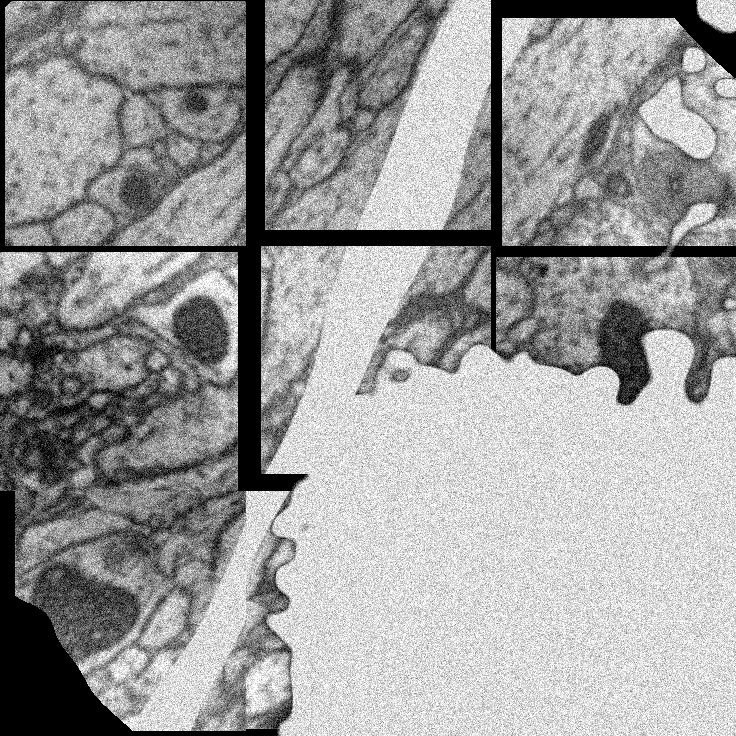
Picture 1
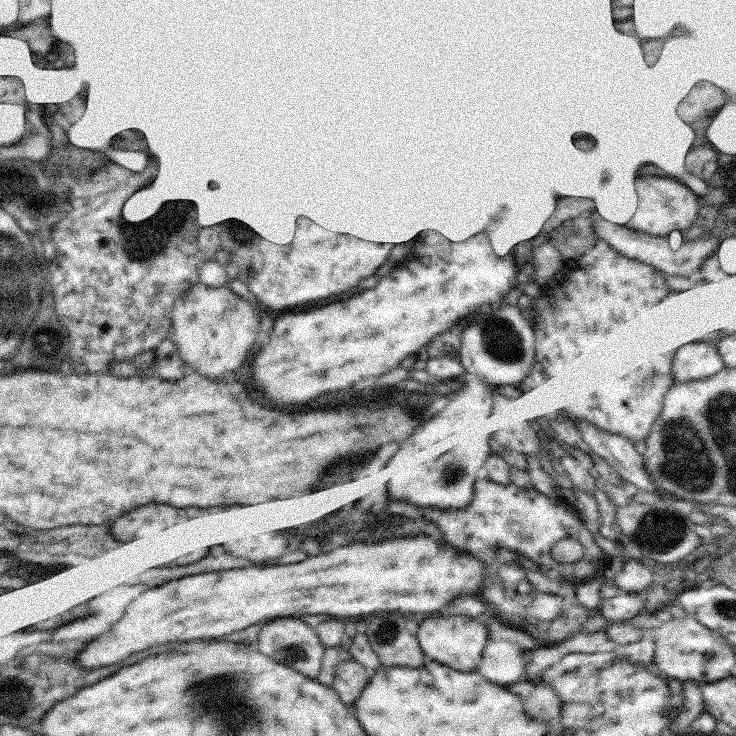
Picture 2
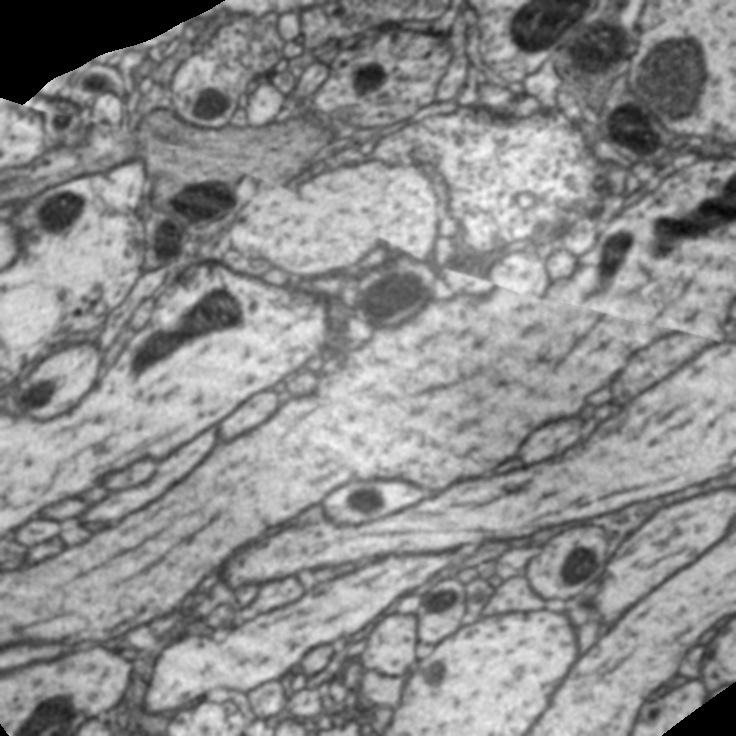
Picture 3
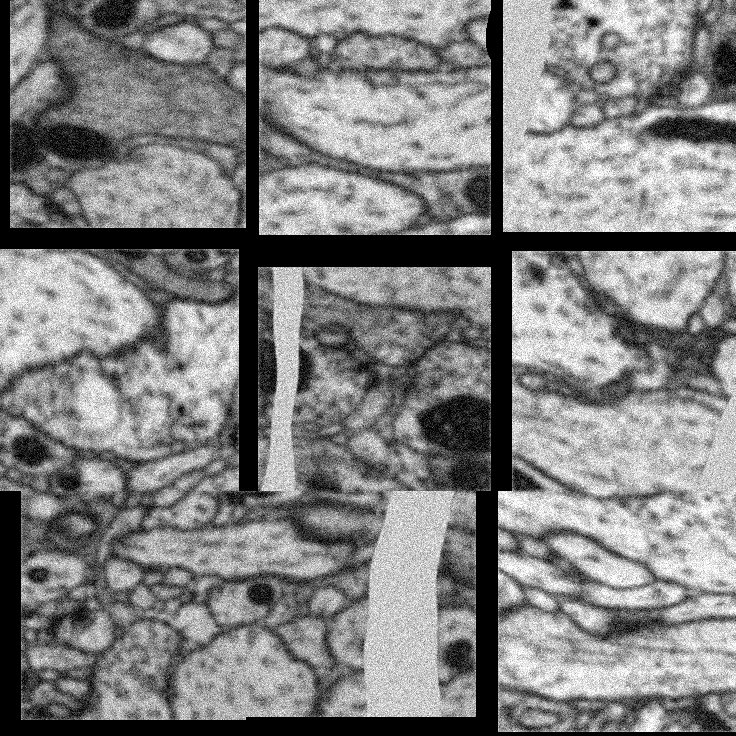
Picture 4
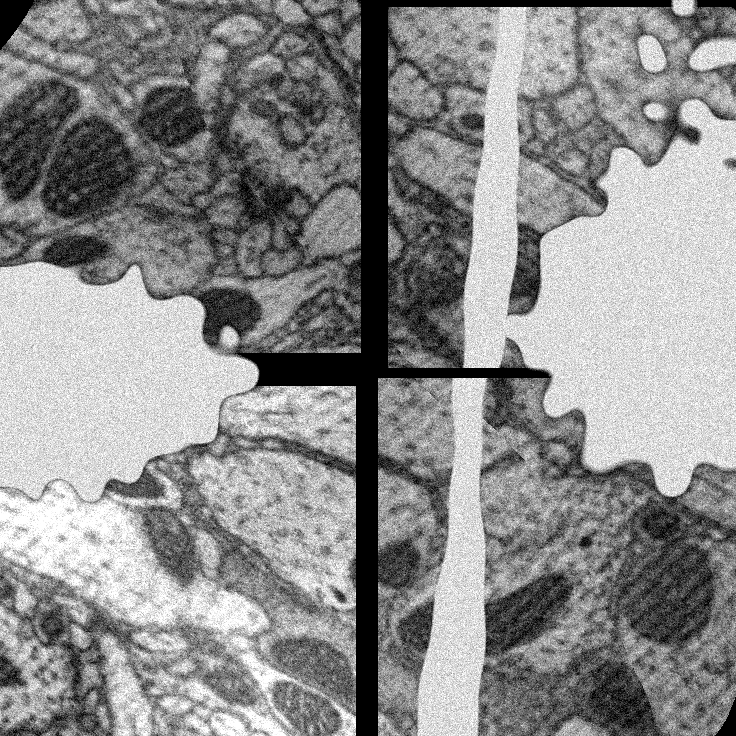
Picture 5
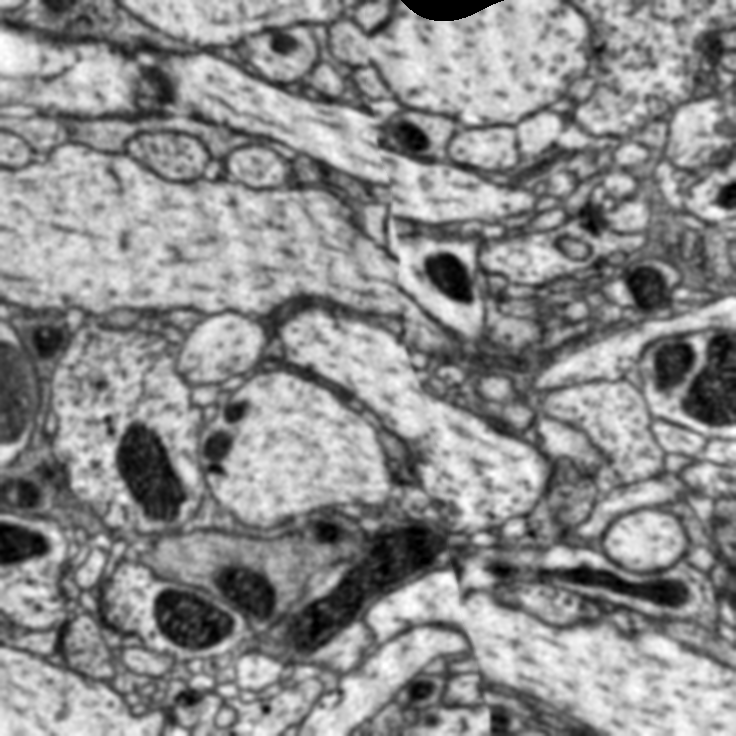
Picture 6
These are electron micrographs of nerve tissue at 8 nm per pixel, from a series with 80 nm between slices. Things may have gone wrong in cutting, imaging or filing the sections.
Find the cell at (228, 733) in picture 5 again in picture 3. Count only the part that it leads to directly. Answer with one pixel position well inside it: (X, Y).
(263, 105)

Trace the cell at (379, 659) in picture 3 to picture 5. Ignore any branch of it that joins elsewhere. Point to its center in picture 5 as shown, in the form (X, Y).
(406, 89)

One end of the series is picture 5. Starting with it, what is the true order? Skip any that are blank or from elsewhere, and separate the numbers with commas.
5, 2, 6, 1, 4, 3

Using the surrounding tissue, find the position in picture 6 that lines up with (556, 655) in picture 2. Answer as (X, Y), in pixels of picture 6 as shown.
(581, 138)

